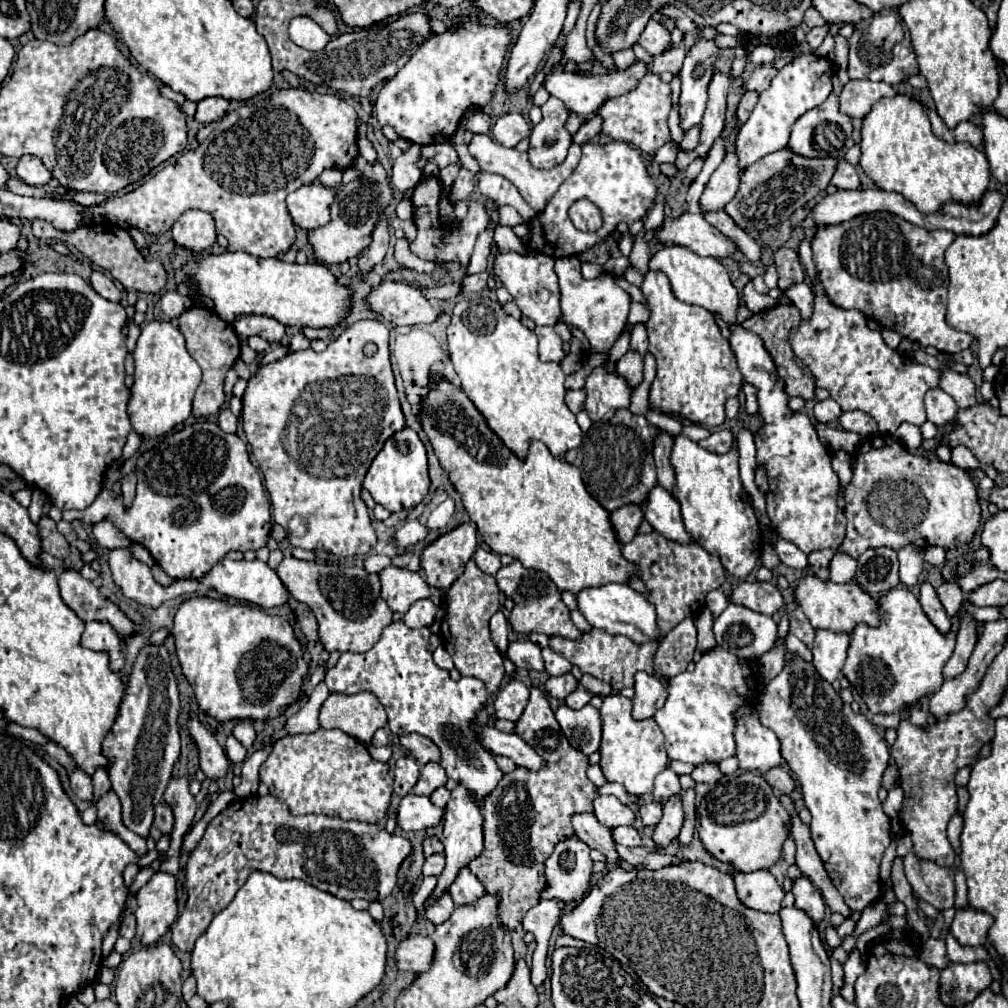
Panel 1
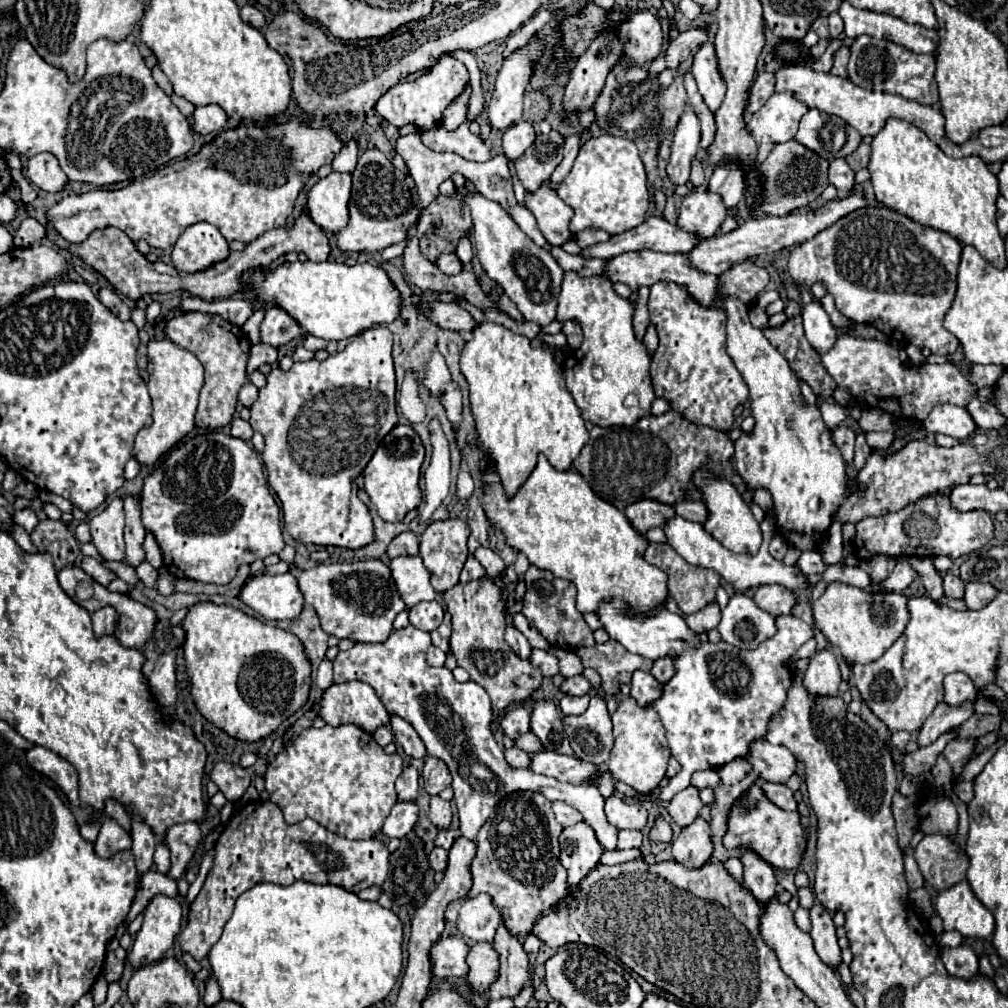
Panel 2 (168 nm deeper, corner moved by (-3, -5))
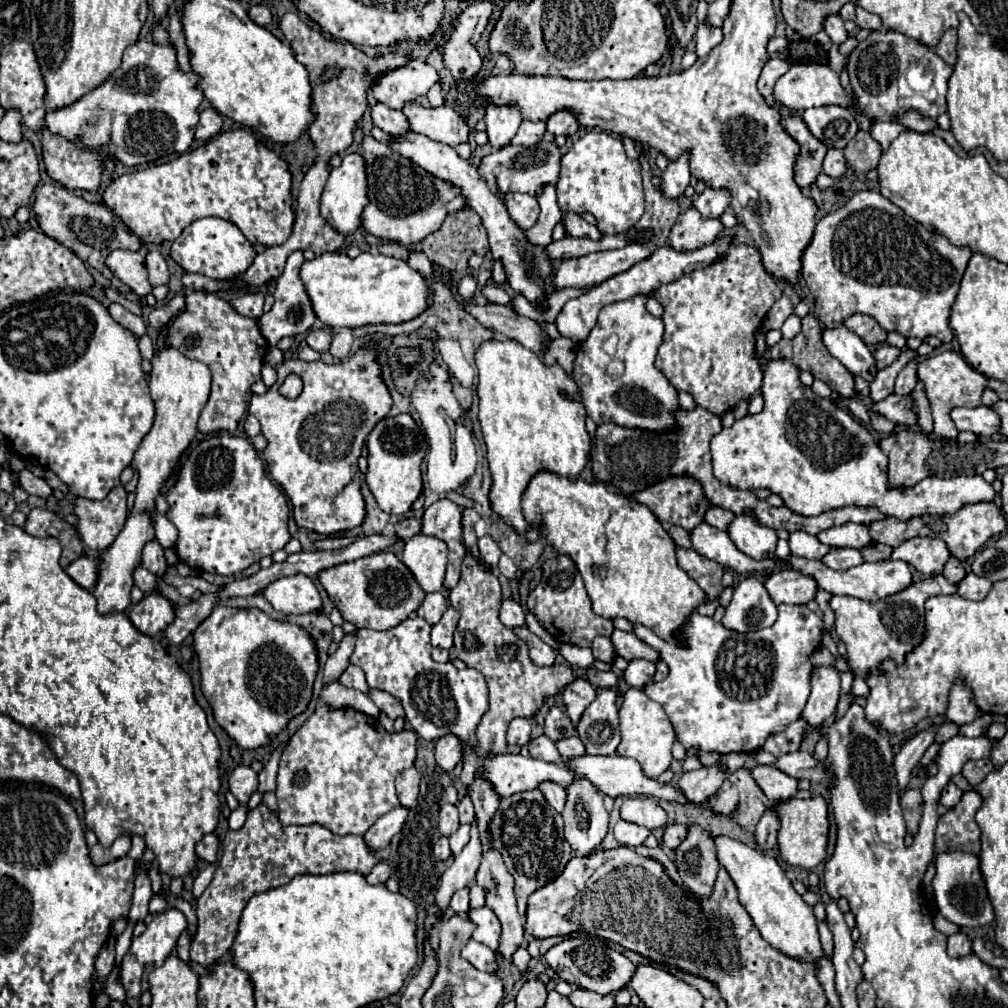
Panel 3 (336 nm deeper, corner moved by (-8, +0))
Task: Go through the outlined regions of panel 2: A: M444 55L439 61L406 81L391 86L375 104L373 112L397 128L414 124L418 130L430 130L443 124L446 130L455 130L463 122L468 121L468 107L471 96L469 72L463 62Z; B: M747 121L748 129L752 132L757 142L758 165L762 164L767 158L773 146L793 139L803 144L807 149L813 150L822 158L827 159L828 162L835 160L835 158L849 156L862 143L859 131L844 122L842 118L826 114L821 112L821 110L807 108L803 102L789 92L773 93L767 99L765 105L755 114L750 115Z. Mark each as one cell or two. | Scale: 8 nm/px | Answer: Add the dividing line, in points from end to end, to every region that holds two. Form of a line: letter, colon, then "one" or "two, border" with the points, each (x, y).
A: two, border (468, 83), (442, 111), (441, 122)
B: two, border (809, 108), (798, 122), (794, 138)

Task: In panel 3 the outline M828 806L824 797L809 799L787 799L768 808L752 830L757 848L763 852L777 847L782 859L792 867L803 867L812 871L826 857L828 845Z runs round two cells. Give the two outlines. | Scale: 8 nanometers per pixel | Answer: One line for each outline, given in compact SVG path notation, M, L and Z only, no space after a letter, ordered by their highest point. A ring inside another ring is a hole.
M816 796L809 799L787 799L773 804L773 810L780 820L780 829L777 834L777 848L782 859L792 867L803 867L812 871L826 857L828 845L828 806L824 797Z
M772 807L768 808L752 830L757 848L760 848L760 850L766 853L777 847L779 829L780 820L778 820L778 816Z

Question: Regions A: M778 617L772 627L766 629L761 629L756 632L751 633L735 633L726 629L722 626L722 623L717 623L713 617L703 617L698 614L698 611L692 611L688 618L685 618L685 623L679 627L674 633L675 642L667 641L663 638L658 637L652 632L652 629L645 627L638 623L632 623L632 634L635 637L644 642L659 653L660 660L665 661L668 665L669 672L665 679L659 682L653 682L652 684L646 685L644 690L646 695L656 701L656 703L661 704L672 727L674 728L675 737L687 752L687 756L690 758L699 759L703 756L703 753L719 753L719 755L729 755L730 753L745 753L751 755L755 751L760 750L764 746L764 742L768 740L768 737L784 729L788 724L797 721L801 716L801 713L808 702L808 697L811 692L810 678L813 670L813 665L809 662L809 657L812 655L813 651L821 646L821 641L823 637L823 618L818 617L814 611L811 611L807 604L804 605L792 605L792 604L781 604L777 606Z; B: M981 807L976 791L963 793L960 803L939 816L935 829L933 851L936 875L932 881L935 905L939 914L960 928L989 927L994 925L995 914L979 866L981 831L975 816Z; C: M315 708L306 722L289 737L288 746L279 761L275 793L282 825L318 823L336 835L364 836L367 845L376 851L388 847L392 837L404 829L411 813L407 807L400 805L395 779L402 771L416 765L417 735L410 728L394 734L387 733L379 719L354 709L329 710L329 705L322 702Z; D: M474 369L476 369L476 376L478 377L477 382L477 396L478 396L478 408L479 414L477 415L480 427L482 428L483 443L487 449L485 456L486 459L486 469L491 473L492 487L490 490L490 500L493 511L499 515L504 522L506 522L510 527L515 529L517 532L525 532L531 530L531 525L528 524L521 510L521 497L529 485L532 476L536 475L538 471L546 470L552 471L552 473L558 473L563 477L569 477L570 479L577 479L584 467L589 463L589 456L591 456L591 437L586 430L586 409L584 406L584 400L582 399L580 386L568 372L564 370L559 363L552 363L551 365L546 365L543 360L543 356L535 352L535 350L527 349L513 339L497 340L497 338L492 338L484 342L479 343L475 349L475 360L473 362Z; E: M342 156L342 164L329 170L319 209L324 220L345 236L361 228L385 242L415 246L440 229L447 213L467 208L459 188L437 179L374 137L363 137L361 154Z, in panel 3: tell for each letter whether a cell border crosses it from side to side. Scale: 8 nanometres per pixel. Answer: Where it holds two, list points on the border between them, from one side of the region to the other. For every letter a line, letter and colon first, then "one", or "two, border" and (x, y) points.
A: one
B: two, border (935, 854), (939, 852), (961, 851), (970, 852), (978, 856)
C: two, border (399, 805), (383, 814), (362, 835)
D: one
E: two, border (361, 154), (367, 184), (367, 203), (361, 212), (361, 227)

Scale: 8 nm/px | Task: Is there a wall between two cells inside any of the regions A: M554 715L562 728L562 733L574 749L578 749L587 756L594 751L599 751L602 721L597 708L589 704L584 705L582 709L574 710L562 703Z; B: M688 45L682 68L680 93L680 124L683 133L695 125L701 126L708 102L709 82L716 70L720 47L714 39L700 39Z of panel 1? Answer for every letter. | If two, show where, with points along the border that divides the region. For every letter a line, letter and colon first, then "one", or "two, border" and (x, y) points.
A: one
B: one

